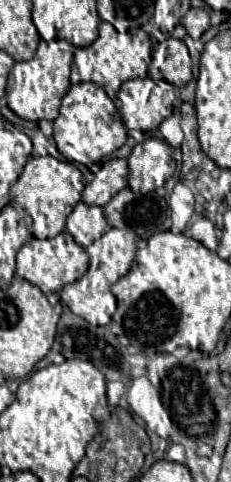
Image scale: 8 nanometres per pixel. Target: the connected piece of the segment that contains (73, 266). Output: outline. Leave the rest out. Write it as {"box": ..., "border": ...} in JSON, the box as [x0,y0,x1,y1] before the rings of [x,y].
{"box":[16,233,88,293],"border":[[[60,233],[56,239],[32,239],[26,243],[16,255],[16,275],[30,281],[44,293],[58,293],[64,285],[80,279],[88,271],[88,255],[86,251],[72,239],[70,233]]]}

